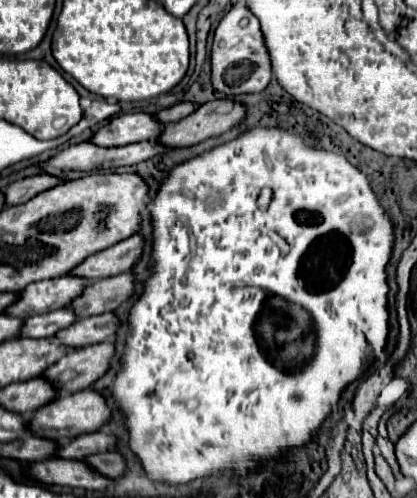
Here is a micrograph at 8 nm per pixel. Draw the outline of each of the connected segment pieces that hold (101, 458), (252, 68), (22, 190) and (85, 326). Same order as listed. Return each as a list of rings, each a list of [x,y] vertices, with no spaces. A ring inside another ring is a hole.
[[[102,452],[102,454],[92,454],[86,458],[92,468],[100,470],[102,474],[110,478],[118,478],[126,472],[126,458],[120,452]]]
[[[246,4],[234,6],[220,20],[214,32],[212,46],[212,84],[216,92],[222,92],[228,98],[246,92],[260,92],[270,84],[272,78],[272,62],[268,48],[264,44],[264,36],[260,30],[258,18],[250,12]]]
[[[34,174],[34,176],[26,176],[22,180],[16,180],[12,182],[8,188],[6,188],[6,206],[12,206],[12,204],[24,204],[28,202],[30,198],[34,198],[36,194],[48,190],[48,188],[54,188],[56,184],[60,184],[62,180],[54,174]]]
[[[108,312],[108,314],[100,314],[100,316],[80,318],[72,326],[60,330],[56,334],[56,338],[60,342],[66,342],[72,348],[82,348],[82,346],[112,340],[116,336],[118,328],[120,328],[118,316],[114,312]]]

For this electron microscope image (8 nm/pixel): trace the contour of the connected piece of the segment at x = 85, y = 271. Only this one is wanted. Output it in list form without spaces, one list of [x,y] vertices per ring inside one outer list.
[[[134,234],[132,238],[116,246],[110,246],[108,250],[102,250],[100,254],[94,254],[92,258],[88,258],[88,262],[82,262],[74,274],[84,276],[88,280],[116,276],[116,274],[132,270],[132,266],[138,264],[142,252],[144,252],[144,236]]]

